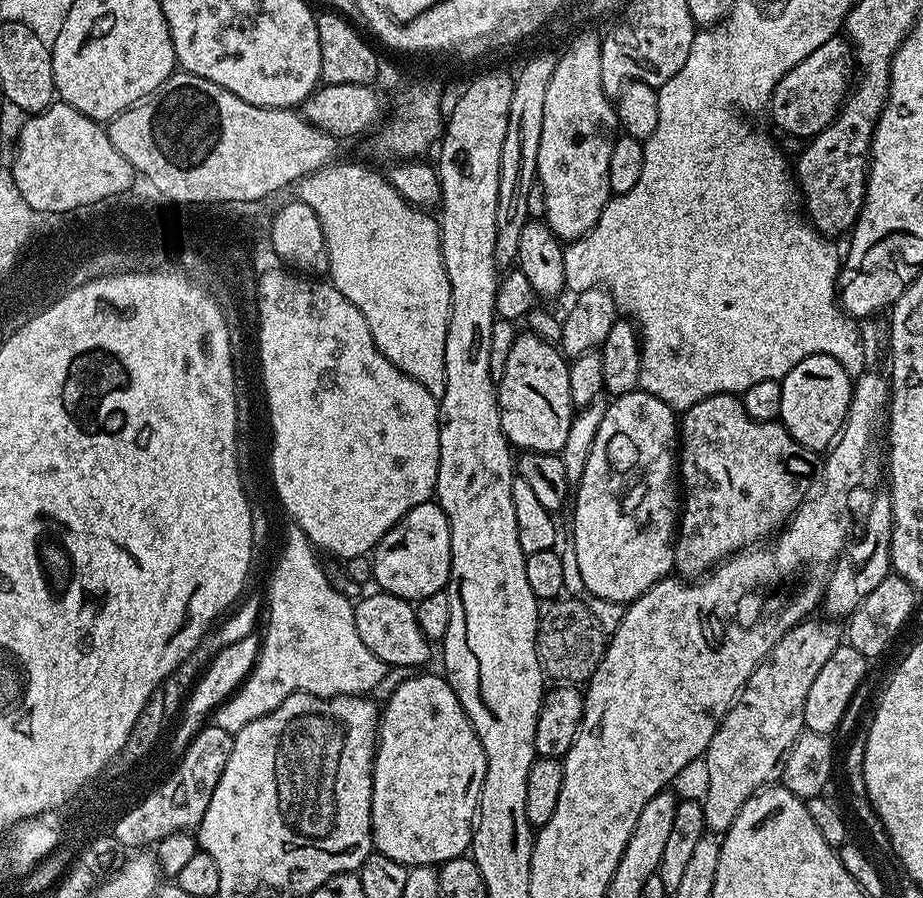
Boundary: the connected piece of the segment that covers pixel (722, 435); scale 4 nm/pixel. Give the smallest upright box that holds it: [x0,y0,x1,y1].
[672,394,817,578]

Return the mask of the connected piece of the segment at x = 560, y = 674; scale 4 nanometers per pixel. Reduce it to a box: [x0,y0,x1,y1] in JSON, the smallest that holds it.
[536,598,604,684]

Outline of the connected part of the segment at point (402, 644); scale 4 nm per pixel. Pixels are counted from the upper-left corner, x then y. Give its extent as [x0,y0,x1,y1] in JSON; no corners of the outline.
[354,590,433,669]

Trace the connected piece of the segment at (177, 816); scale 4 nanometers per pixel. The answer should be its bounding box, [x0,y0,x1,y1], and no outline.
[115,722,233,850]

